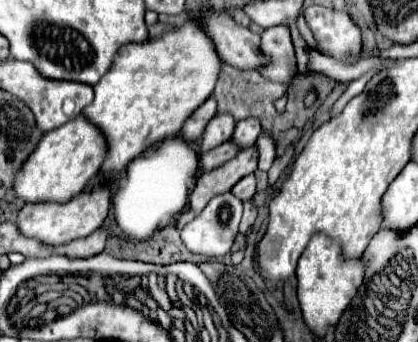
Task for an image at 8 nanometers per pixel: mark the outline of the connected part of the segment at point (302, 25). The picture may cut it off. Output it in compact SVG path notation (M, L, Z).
M299 16L299 32L301 32L301 36L307 40L307 44L313 48L313 50L317 50L317 42L315 42L315 36L313 36L313 32L311 32L311 28L307 26L307 22L305 22L305 18L303 16Z

